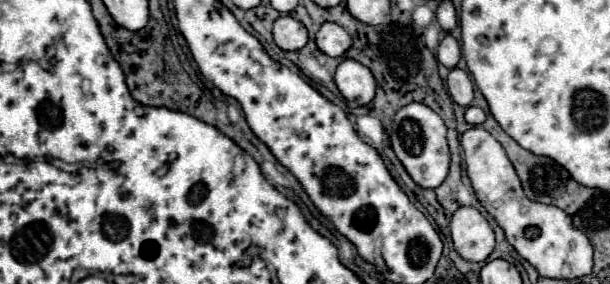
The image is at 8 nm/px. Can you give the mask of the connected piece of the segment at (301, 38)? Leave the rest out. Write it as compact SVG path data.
M281 16L273 22L273 40L281 50L301 50L307 44L307 28L291 18Z

